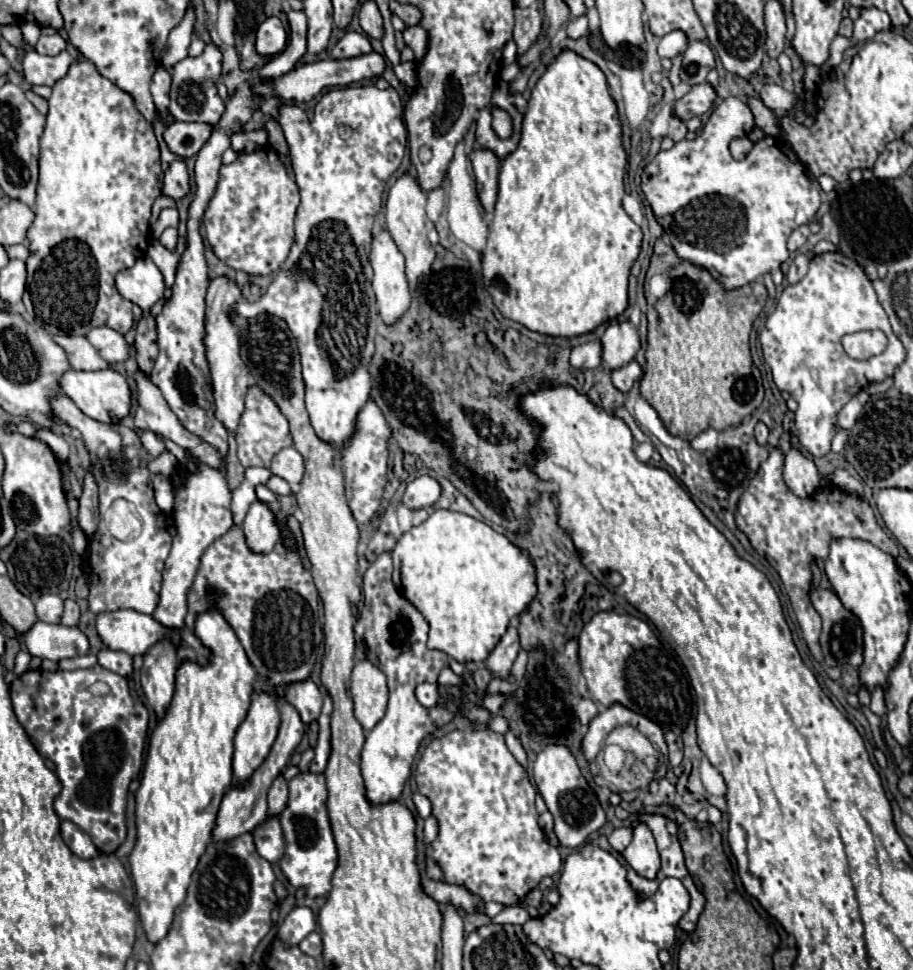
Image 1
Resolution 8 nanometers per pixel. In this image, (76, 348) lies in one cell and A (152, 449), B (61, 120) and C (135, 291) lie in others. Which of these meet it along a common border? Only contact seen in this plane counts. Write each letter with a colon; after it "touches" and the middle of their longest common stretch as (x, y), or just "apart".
A: apart
B: touches (68, 334)
C: apart

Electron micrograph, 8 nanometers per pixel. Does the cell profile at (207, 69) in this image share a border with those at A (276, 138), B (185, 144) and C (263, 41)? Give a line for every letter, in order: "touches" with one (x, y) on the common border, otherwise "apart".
A: apart
B: touches (196, 121)
C: apart

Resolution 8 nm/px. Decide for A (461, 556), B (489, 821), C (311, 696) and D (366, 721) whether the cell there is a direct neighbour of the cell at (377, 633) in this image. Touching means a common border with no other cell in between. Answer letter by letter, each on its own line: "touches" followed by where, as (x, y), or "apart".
A: touches (427, 624)
B: touches (413, 767)
C: apart
D: touches (388, 692)

